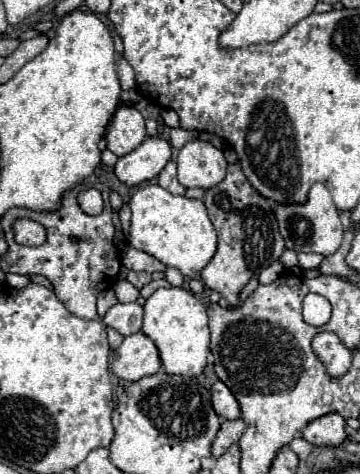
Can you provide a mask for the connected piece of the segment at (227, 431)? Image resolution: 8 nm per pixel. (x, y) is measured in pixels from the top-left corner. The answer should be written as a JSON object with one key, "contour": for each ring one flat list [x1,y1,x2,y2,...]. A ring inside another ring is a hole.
{"contour":[[225,420,217,432,217,438,213,440,211,454,213,458,219,458,231,444,237,444,241,434,245,432,245,422,243,420]]}

